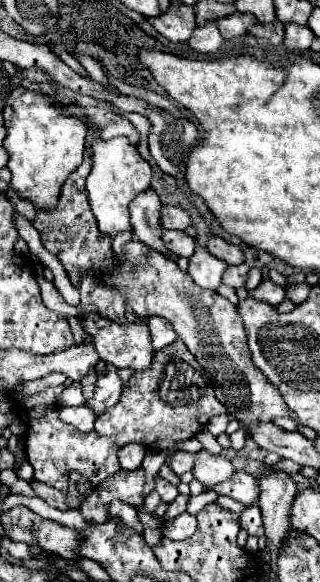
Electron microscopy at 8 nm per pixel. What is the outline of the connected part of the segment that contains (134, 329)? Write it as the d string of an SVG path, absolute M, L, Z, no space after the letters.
M86 314L82 318L82 326L88 334L88 340L92 340L92 346L96 348L102 362L110 362L116 368L132 368L132 370L142 370L142 368L150 366L154 350L150 344L150 332L148 332L146 320L118 324L118 322L106 320L98 314Z

